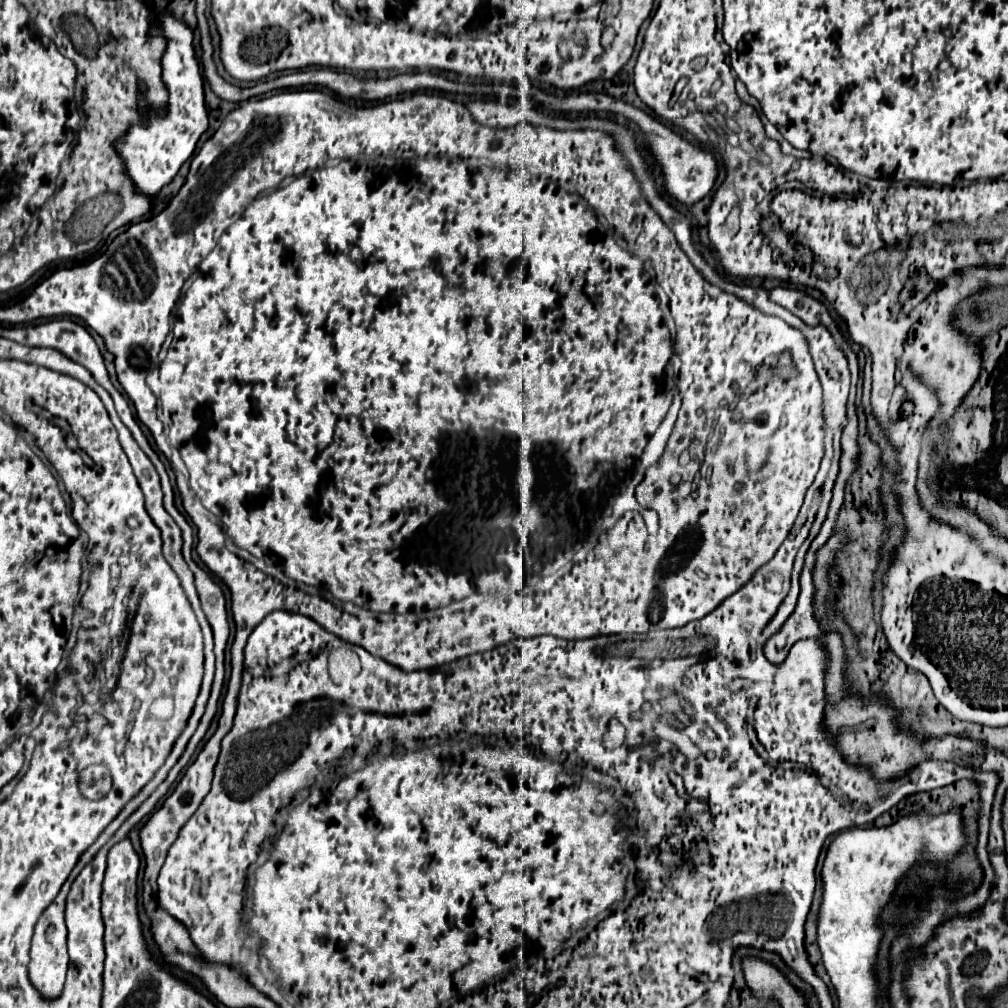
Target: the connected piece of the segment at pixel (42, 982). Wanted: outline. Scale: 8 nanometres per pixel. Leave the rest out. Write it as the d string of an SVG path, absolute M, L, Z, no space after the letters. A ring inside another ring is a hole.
M96 844L92 848L88 848L88 852L84 852L84 856L80 856L80 864L70 872L68 880L64 882L64 888L60 888L56 900L42 912L36 930L34 930L34 938L32 938L32 948L30 948L30 962L28 962L28 978L32 982L32 986L40 992L40 996L46 996L46 1000L54 1000L56 996L60 996L62 988L64 988L64 978L66 978L66 970L68 970L68 952L66 952L66 924L64 924L64 906L66 906L66 894L74 882L74 878L80 874L80 870L94 858L94 854L100 848L96 848Z

